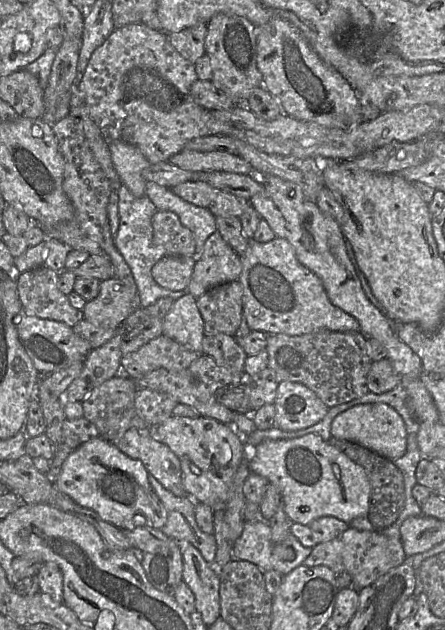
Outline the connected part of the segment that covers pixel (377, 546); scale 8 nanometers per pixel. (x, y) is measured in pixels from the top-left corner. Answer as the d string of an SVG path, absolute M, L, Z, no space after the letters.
M349 527L338 537L314 546L303 564L309 567L326 566L334 573L348 572L356 584L355 589L359 590L403 564L406 557L401 539L386 536L380 530L366 531Z

